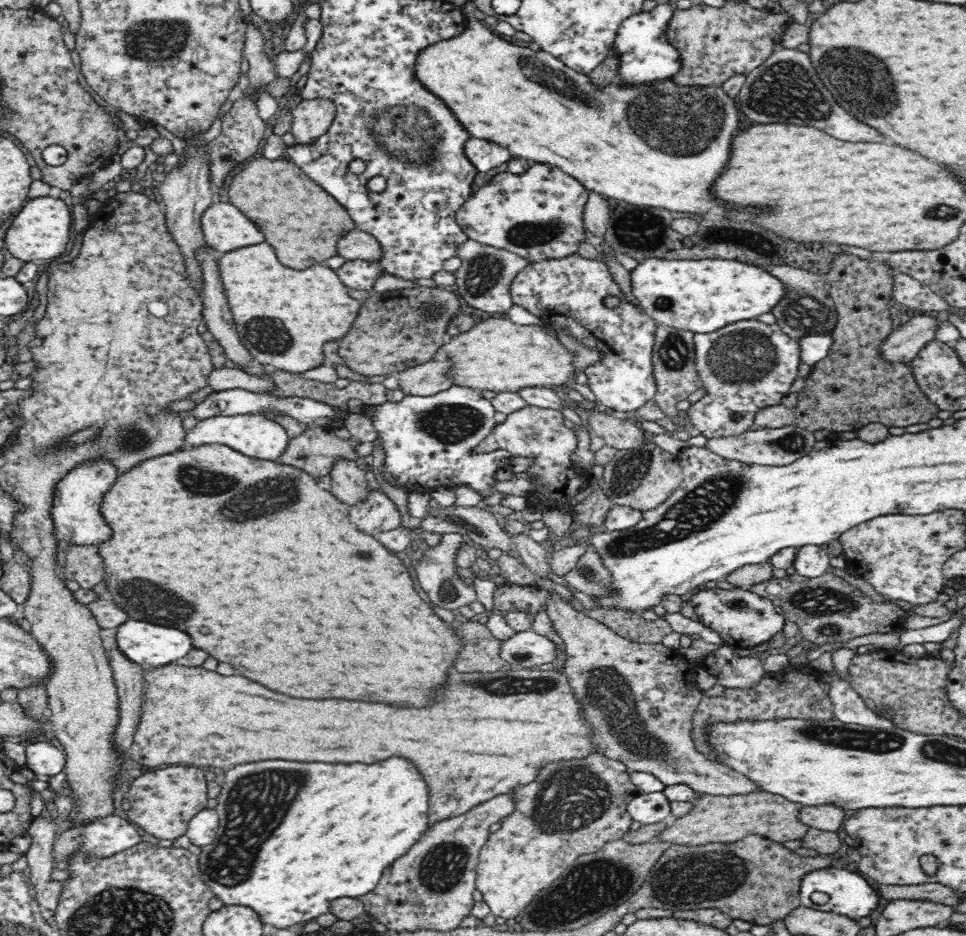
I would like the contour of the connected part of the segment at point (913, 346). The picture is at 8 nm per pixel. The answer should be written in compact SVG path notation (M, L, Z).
M918 314L904 325L896 325L892 334L879 346L879 357L889 364L907 364L935 339L936 319Z

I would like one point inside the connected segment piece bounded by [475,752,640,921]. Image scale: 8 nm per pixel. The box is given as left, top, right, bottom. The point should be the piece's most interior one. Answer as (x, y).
(573, 807)

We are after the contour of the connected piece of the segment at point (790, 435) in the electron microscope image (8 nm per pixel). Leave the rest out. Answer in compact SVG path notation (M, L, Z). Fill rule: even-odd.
M794 424L783 427L770 427L769 429L745 430L734 436L719 436L707 438L703 446L716 456L741 462L742 464L756 464L758 466L786 466L794 460L808 454L817 443L813 432L798 428Z

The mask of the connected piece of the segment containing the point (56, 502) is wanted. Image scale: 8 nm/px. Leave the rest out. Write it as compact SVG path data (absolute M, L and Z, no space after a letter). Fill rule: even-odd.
M96 457L87 462L75 464L60 480L53 490L51 502L51 519L57 539L68 541L70 544L98 544L110 538L110 528L104 524L98 506L102 494L112 486L118 476L116 464L108 457Z

